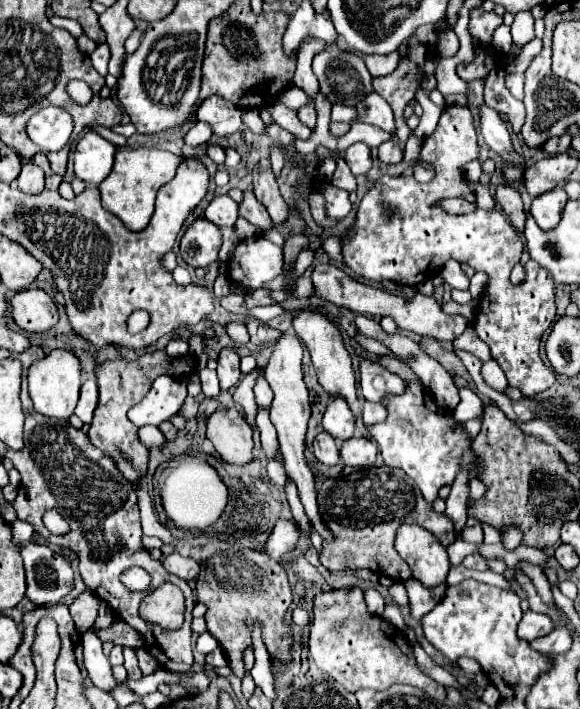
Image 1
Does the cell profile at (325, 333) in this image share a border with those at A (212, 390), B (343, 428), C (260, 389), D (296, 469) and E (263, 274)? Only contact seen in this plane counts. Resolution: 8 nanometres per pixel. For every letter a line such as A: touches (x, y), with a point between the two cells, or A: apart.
A: apart
B: touches (343, 399)
C: apart
D: touches (299, 339)
E: apart

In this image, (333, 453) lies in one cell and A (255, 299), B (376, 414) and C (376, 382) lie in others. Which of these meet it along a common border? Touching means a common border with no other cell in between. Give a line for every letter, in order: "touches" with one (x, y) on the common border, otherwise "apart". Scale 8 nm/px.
A: apart
B: apart
C: apart

